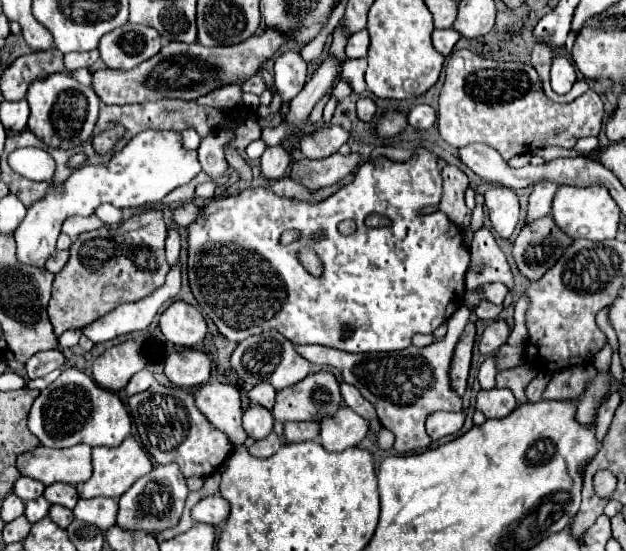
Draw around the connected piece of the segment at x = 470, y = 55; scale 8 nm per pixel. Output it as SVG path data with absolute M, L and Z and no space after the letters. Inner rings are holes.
M455 50L447 62L447 78L439 96L437 126L441 138L457 150L481 142L495 148L503 156L503 160L509 160L517 154L533 152L545 146L573 148L577 138L597 136L601 132L603 116L603 102L593 90L587 90L571 104L555 104L545 96L541 78L533 66L527 66L523 62L497 62L491 58L481 58L471 50Z

